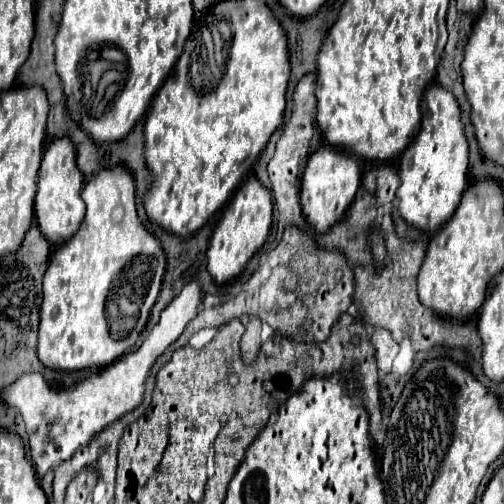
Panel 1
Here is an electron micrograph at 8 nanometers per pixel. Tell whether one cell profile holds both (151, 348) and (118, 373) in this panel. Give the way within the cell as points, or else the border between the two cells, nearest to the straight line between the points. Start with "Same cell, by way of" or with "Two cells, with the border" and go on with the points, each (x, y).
Same cell, by way of (140, 371)

